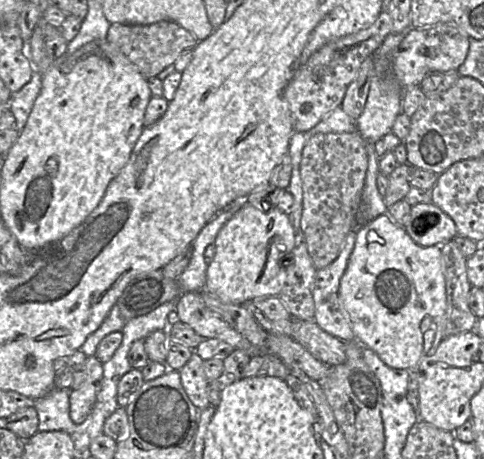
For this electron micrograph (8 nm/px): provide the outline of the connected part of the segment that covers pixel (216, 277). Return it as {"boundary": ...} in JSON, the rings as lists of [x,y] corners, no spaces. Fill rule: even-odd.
{"boundary":[[[248,202],[220,229],[215,239],[215,255],[207,267],[205,289],[225,303],[242,305],[244,302],[278,296],[284,284],[285,260],[291,260],[295,233],[290,217],[276,206],[261,211]]]}

